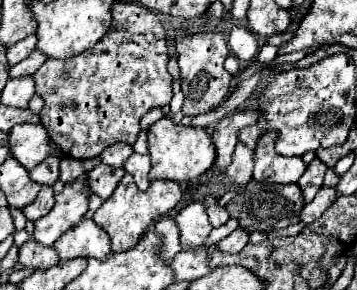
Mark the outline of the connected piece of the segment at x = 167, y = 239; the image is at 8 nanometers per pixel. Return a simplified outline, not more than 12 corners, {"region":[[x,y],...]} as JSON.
{"region":[[161,218],[155,228],[165,228],[159,256],[169,264],[177,252],[179,226],[175,218]]}

